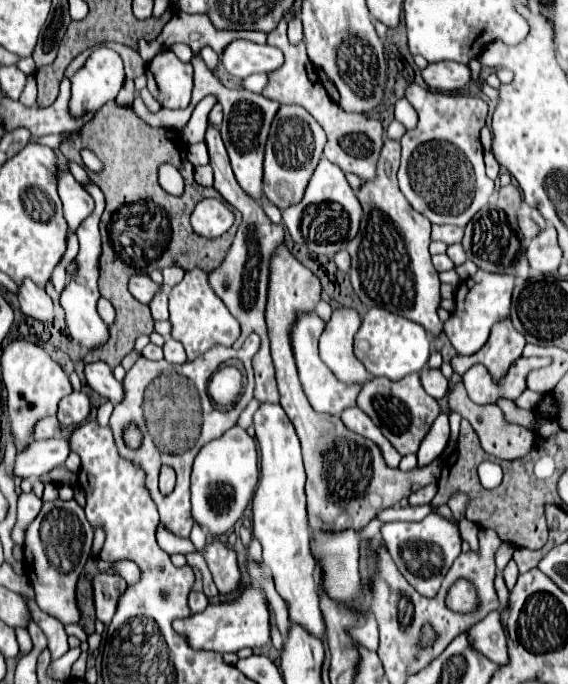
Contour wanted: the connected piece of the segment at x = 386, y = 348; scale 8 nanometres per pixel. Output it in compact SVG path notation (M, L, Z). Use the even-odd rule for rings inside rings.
M372 307L364 317L362 325L354 337L354 355L374 377L386 377L390 381L402 379L408 373L422 371L430 357L430 339L422 325L394 315L386 309Z

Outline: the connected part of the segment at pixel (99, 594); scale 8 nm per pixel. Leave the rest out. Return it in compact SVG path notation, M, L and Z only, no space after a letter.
M98 573L92 579L92 589L94 589L94 609L96 617L108 625L112 621L112 615L116 613L116 603L118 597L126 591L126 581L118 575L108 575L108 573Z

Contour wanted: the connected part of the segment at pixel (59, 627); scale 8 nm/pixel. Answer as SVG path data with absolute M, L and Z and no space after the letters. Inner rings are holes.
M26 599L26 605L28 605L30 615L34 617L34 623L46 633L48 649L50 649L50 653L52 653L52 659L62 657L62 653L68 651L68 635L66 635L66 631L64 631L64 625L62 625L58 619L42 613L42 611L38 609L38 605L36 605L34 599Z

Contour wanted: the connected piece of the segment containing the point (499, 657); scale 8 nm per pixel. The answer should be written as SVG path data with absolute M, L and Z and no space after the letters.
M500 611L486 615L480 623L466 629L472 649L494 663L506 663L506 633L502 629Z

